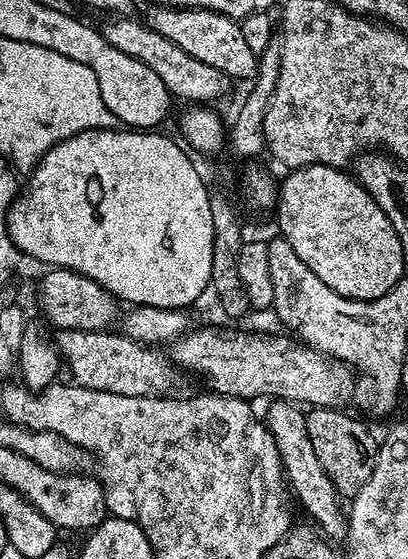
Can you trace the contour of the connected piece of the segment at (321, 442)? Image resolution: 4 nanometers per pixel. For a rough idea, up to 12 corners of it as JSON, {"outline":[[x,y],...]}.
{"outline":[[341,408],[305,414],[342,499],[371,480],[379,442]]}

